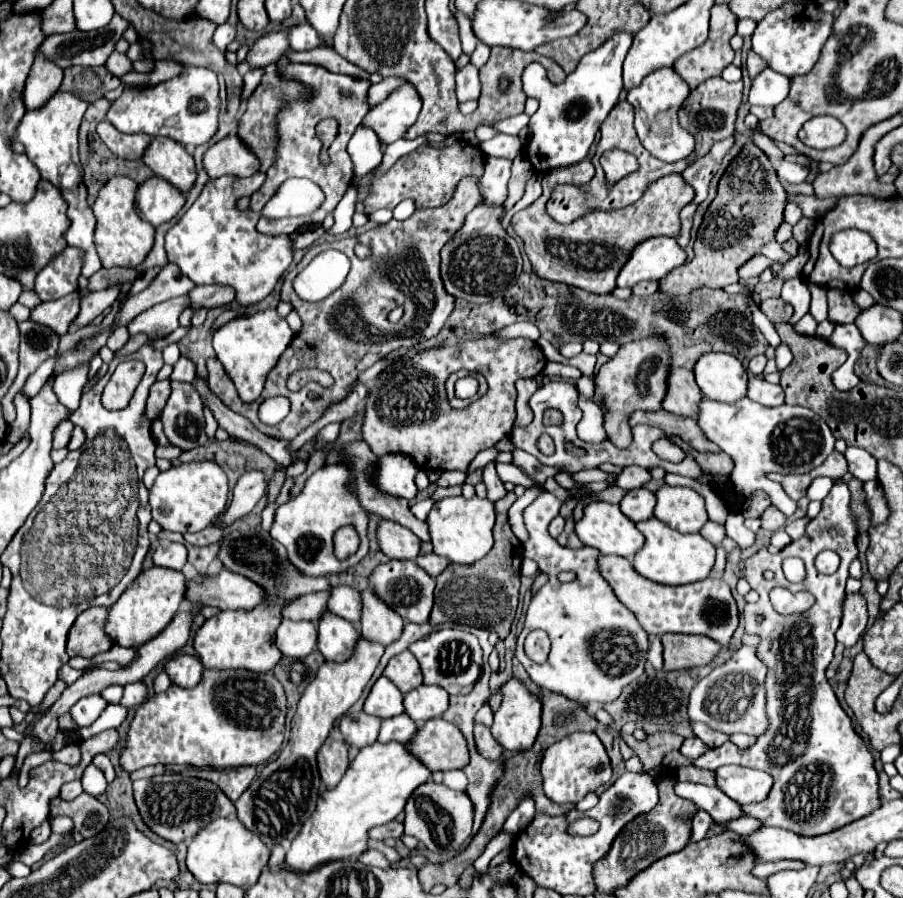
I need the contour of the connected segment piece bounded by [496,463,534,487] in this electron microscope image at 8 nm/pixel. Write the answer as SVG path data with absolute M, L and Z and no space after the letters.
M496 463L496 471L500 475L502 481L510 481L514 485L522 485L522 487L534 487L532 479L528 475L524 475L516 465L506 465L506 463Z

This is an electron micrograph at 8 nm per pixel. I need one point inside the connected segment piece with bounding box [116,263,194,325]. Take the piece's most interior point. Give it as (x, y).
(170, 283)

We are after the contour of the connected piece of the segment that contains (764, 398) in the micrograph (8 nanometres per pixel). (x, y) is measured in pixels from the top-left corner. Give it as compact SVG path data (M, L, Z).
M752 375L748 383L748 397L766 407L784 405L784 389L780 385L772 385L764 379L764 375Z

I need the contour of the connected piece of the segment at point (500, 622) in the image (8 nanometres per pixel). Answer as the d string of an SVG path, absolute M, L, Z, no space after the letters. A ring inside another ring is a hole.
M508 491L506 497L496 501L496 525L494 525L494 547L492 551L472 563L472 565L456 565L450 563L438 577L436 577L436 601L434 601L434 611L430 615L430 625L440 625L440 623L450 623L450 609L466 609L464 615L460 615L460 623L482 627L482 629L492 629L498 633L500 639L504 639L510 631L510 625L514 621L514 613L518 607L518 589L520 589L520 563L522 563L522 543L520 539L512 533L510 523L508 523L508 509L516 501L514 491Z

